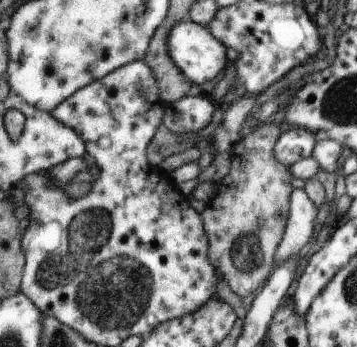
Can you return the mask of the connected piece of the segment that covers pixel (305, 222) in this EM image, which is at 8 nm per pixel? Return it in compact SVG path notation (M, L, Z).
M293 188L289 205L288 228L276 254L276 266L283 266L285 260L296 257L297 252L314 238L315 216L317 216L317 209L303 188Z

